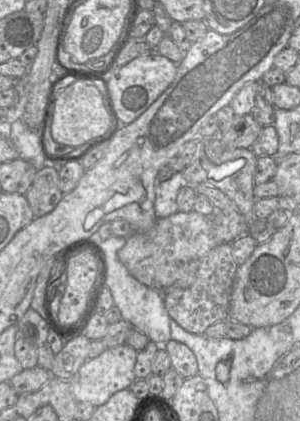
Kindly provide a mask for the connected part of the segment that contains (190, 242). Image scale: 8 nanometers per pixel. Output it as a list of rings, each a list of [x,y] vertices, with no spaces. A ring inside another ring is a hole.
[[[194,210],[159,218],[146,232],[133,232],[118,251],[120,262],[142,284],[166,292],[183,275],[183,266],[195,259],[202,259],[217,246],[213,238],[211,216]]]

